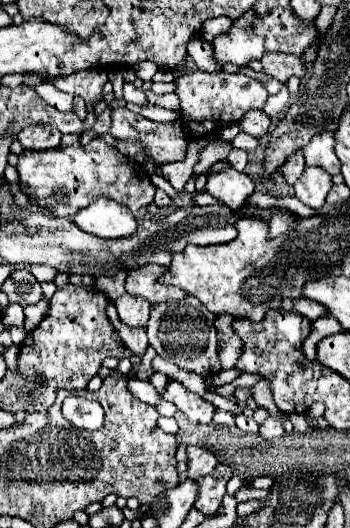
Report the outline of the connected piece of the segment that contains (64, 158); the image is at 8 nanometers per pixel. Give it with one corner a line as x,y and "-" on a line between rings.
91,140
89,144
69,144
59,148
49,148
43,152
23,150
19,154
19,184
25,194
45,212
55,216
75,216
79,210
87,208
95,198
111,198
133,212
137,220
147,214
147,206
153,202
155,186
151,180
139,180
139,166
127,160
119,150
111,148
103,140

